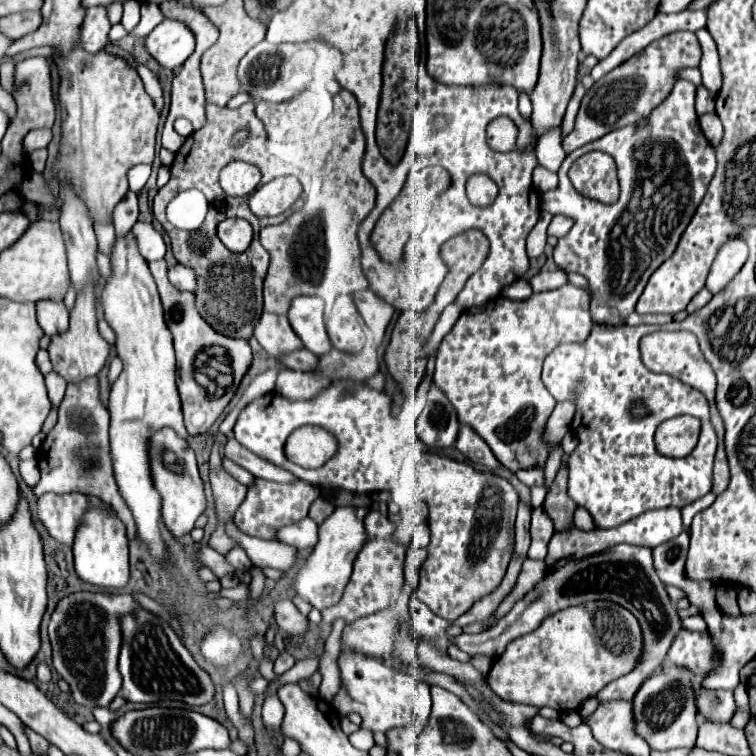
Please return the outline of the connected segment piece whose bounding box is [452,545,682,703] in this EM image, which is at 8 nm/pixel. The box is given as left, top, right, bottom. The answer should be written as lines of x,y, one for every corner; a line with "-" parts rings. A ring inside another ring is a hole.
616,545
608,551
598,553
598,555
590,555
584,559
572,559
558,571
548,573
494,627
490,627
484,633
478,633
478,635
462,633
462,635
454,637
452,641
470,657
486,655
490,659
496,659
506,651
506,647
508,647
508,643
512,643
512,639
532,633
542,623
542,619
546,615
552,615
560,609
580,605
586,601
596,601
596,599
614,601
614,603
626,607
640,621
640,627
644,633
644,659
640,659
640,665
632,673
608,683
598,695
594,695
600,703
618,701
618,699
630,701
634,697
634,693
638,691
638,687
642,685
642,681
662,665
662,659
668,653
672,639
682,629
678,613
676,613
676,605
670,601
670,597
664,589
664,583
658,579
656,571
652,567
652,549
650,547

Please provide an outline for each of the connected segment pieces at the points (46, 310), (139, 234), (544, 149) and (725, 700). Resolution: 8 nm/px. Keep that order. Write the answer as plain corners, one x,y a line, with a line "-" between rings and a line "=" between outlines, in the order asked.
40,301
36,303
36,313
38,313
38,323
48,337
68,331
68,311
64,303
=
138,221
134,227
132,227
132,235
138,243
138,249
140,249
140,255
146,259
146,261
156,261
156,259
162,259
164,253
166,253
166,243
164,243
164,237
162,233
158,233
154,229
152,223
142,223
=
554,127
552,131
544,131
544,135
540,135
536,145
536,157
540,165
544,165
550,171
558,171
560,163
566,157
560,143
562,143
562,127
=
704,687
696,689
696,707
702,719
720,719
720,723
730,721
736,711
732,691
706,691

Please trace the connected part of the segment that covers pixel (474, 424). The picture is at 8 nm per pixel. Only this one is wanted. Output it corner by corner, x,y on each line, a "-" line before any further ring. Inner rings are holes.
564,285
560,289
554,289
554,291
544,291
544,293
534,293
530,299
526,301
512,301
508,297
496,297
492,299
488,305
484,307
476,307
476,309
468,309
464,311
456,325
452,327
452,331
442,339
440,347
438,347
438,353
436,353
436,369
434,369
434,385
440,387
440,391
444,391
444,395
448,397
448,401
456,407
456,413
458,413
458,421
460,425
468,425
470,429
474,429
480,437
484,437
484,441
488,443
488,447
492,449
492,453
496,455
496,459
506,467
510,469
512,473
516,473
518,469
532,469
532,467
544,467
552,449
558,445
558,443
546,443
542,437
544,437
544,429
546,429
546,421
548,417
552,415
554,411
554,405
556,405
556,399
552,399
552,395
548,393
548,389
544,387
542,379
540,379
540,373
542,373
542,363
546,359
548,353
552,353
558,345
564,345
564,343
584,343
588,339
592,331
592,317
590,317
590,295
584,291
584,289
578,289
574,285

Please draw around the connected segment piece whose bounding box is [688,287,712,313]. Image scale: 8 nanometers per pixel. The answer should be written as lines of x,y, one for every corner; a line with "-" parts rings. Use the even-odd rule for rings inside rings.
702,287
702,289
692,297
692,303
688,303
688,313
704,307
704,305
710,301
710,297
712,297
712,293
710,293
706,287

